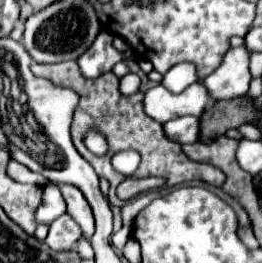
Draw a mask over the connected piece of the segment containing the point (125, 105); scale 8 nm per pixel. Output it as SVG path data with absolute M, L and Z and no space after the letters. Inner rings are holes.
M68 61L68 63L56 63L56 65L38 65L38 63L32 63L32 73L36 77L42 77L42 79L48 79L52 81L54 85L58 87L68 87L72 91L76 91L80 95L80 103L74 111L74 117L72 117L72 141L74 141L74 147L82 153L82 157L92 163L94 171L100 175L100 177L106 177L112 185L112 191L110 191L110 199L112 199L112 205L124 205L124 201L120 201L116 197L116 187L126 179L126 175L118 173L110 159L114 153L118 151L124 151L124 149L134 149L140 153L142 161L140 161L140 167L136 169L136 173L132 177L152 177L152 175L158 175L158 177L164 177L168 179L168 183L174 187L174 185L180 185L180 183L186 183L190 179L200 179L200 181L206 181L206 183L212 183L212 185L222 185L226 181L226 175L214 167L214 165L206 165L206 163L194 163L190 161L178 143L170 141L166 135L164 135L164 129L158 121L154 121L152 117L148 117L144 113L144 93L136 93L136 95L122 95L118 85L120 85L120 79L114 75L114 73L104 73L96 79L86 79L80 75L80 69L78 69L78 63L76 61ZM90 127L96 127L98 131L106 133L108 137L108 143L110 143L110 151L104 155L104 157L96 157L92 155L84 143L82 143L82 137L84 133L90 129Z

